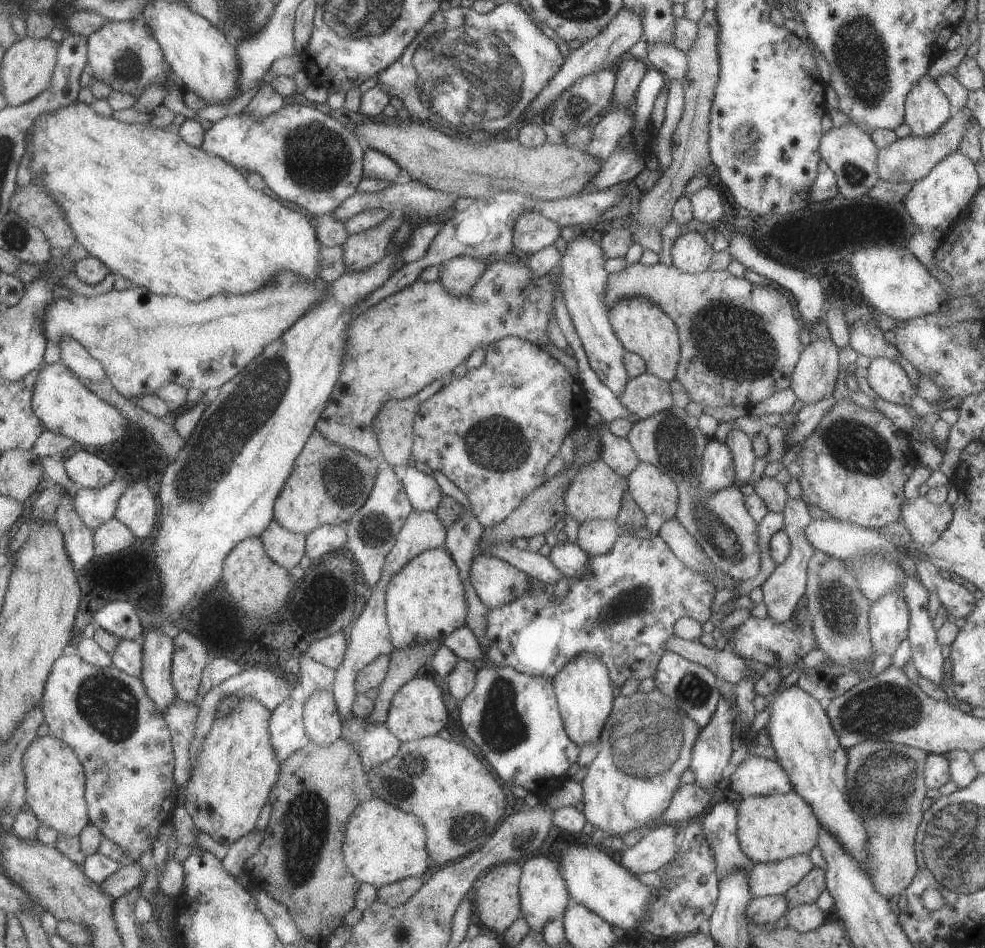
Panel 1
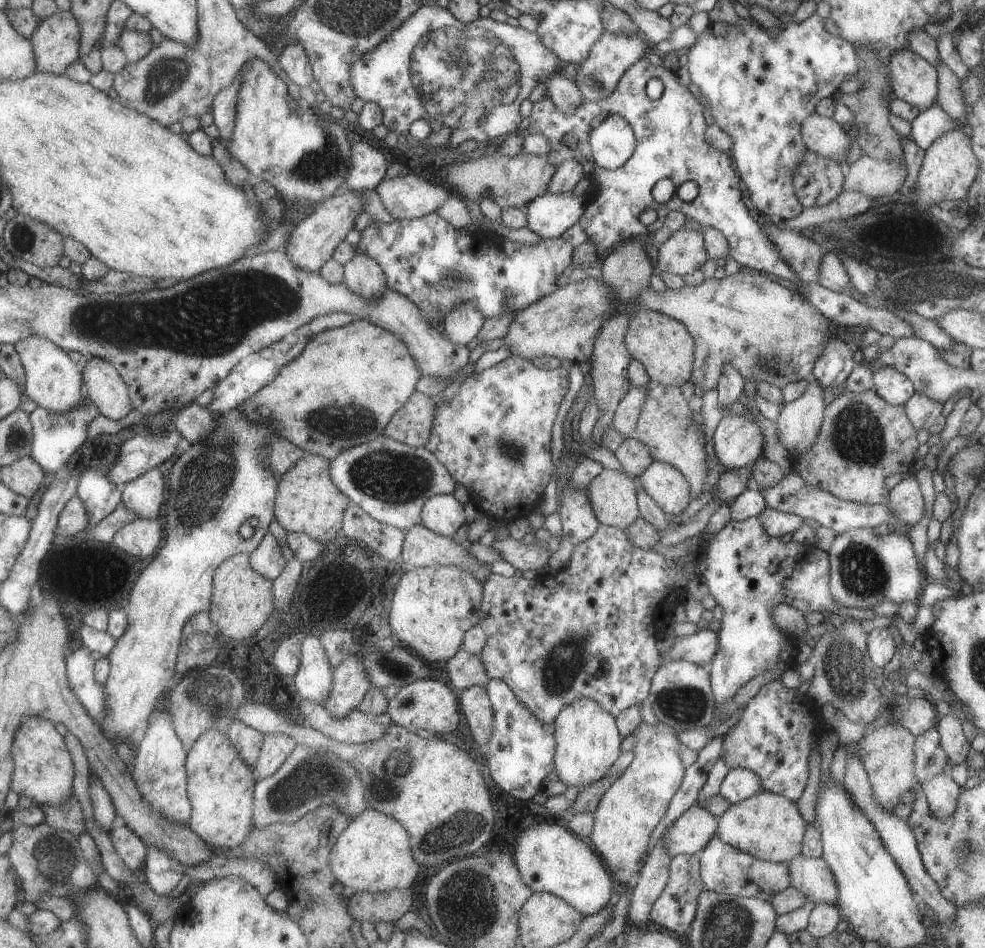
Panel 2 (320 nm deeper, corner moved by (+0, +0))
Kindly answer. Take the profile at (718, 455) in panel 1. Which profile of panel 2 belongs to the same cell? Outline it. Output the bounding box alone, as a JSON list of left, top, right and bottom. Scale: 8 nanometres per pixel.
[713,413,764,471]

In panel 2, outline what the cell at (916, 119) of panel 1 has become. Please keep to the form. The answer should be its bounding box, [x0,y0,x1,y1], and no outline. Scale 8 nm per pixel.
[889,47,937,111]

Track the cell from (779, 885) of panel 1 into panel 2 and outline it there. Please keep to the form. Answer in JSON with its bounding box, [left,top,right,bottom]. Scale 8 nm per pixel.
[789,855,837,905]

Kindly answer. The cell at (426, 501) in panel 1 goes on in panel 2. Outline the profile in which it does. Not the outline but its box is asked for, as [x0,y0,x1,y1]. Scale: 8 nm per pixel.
[421,494,466,536]

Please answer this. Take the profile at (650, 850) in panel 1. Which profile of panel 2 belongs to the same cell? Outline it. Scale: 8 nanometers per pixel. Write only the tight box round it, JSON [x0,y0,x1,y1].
[661,804,718,858]

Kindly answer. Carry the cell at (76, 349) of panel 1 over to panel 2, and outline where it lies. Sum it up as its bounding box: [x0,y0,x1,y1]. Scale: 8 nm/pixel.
[82,358,131,420]

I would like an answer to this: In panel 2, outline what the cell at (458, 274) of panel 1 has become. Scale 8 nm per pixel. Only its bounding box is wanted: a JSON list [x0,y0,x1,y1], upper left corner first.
[442,302,487,346]

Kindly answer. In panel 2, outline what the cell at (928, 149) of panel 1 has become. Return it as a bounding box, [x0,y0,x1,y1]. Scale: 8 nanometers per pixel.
[842,155,907,199]

